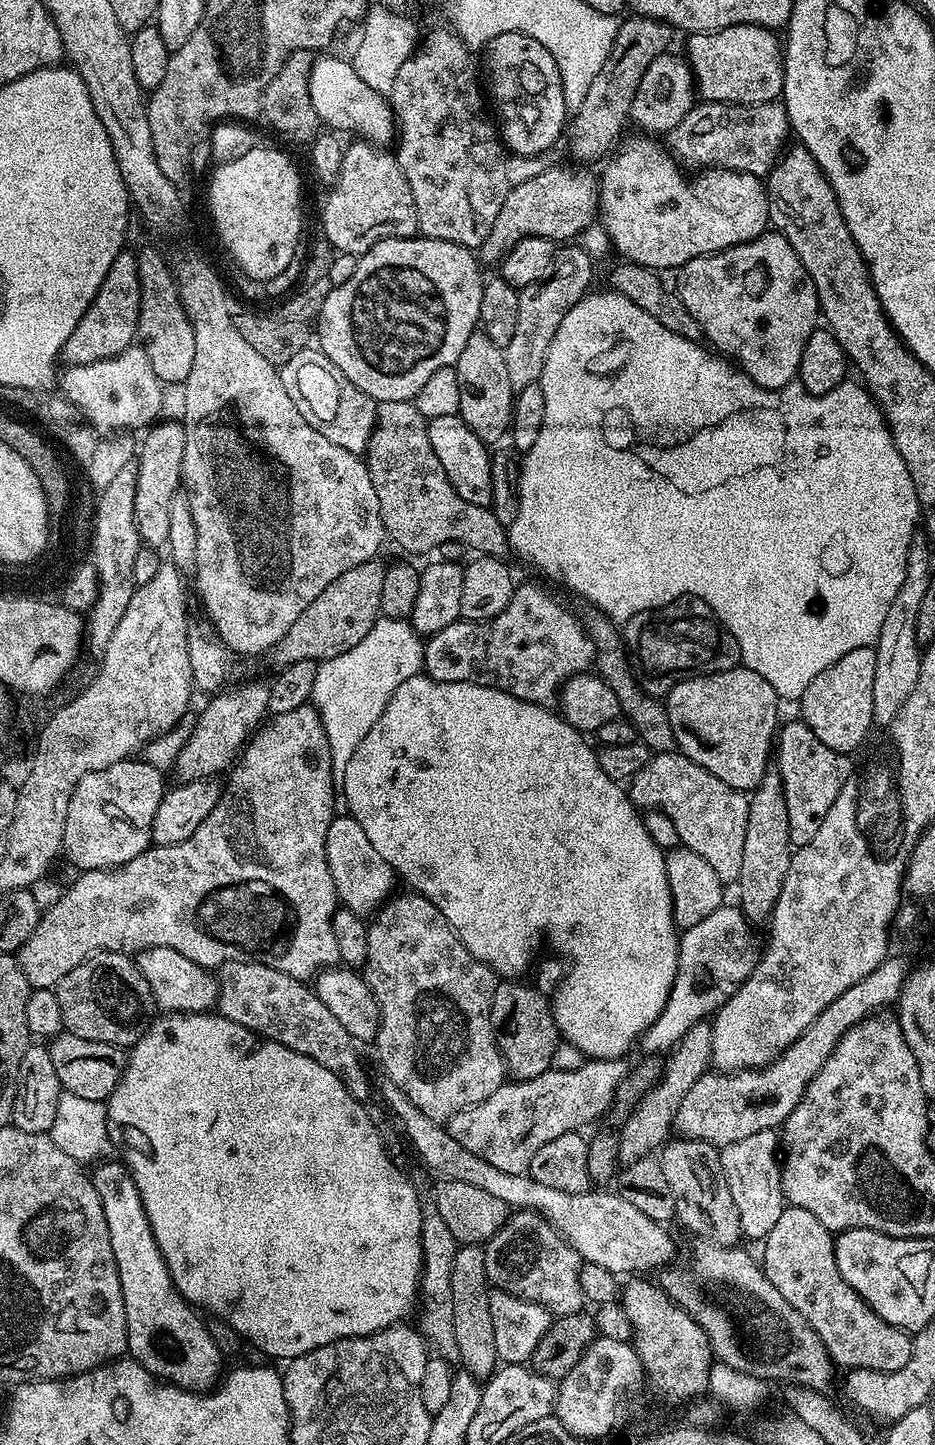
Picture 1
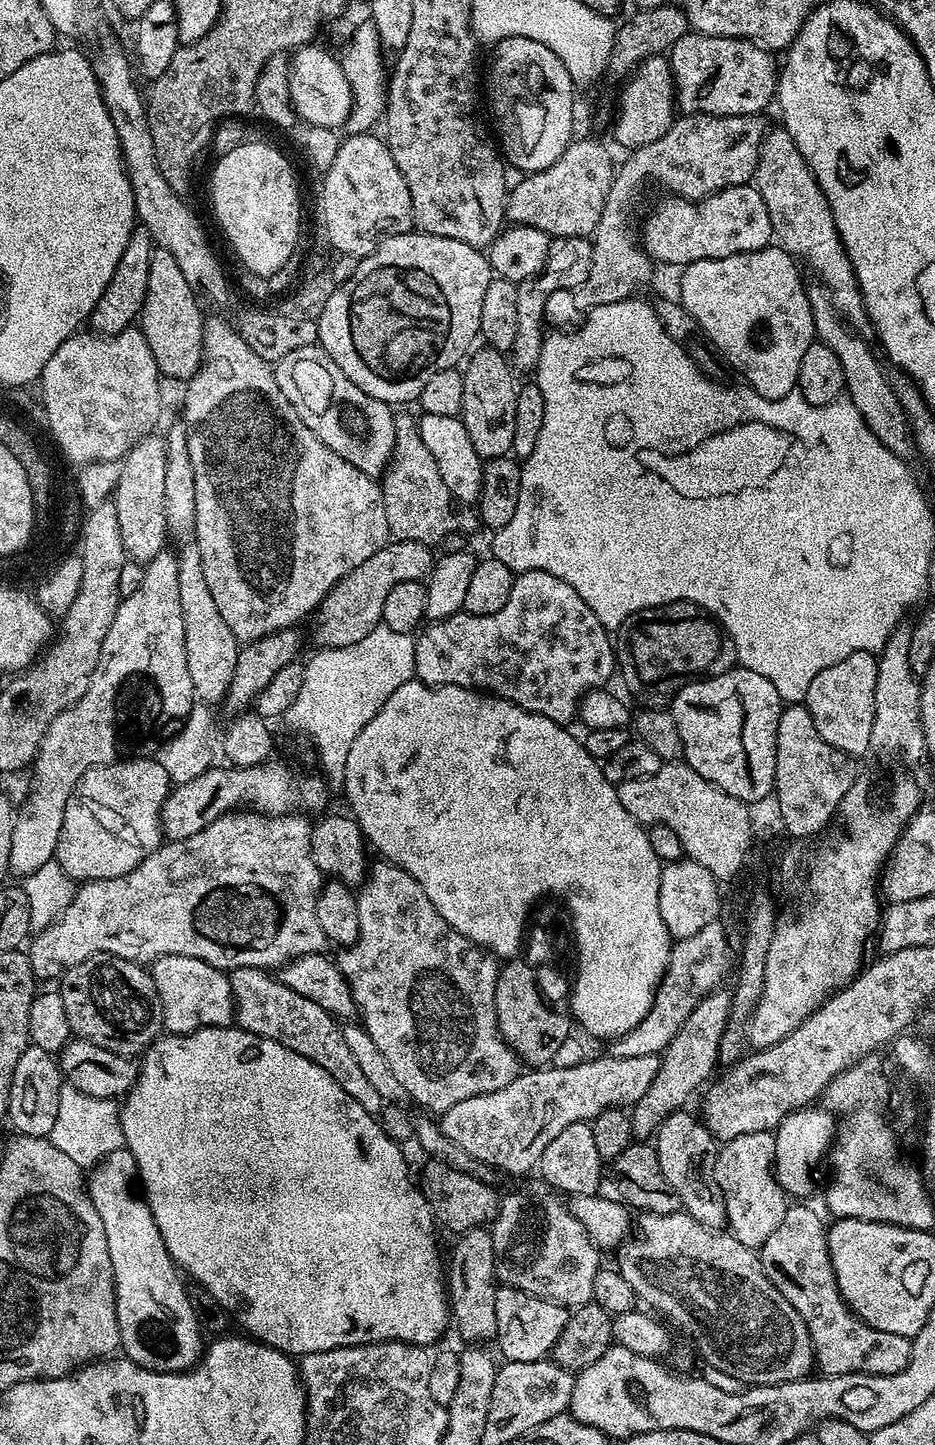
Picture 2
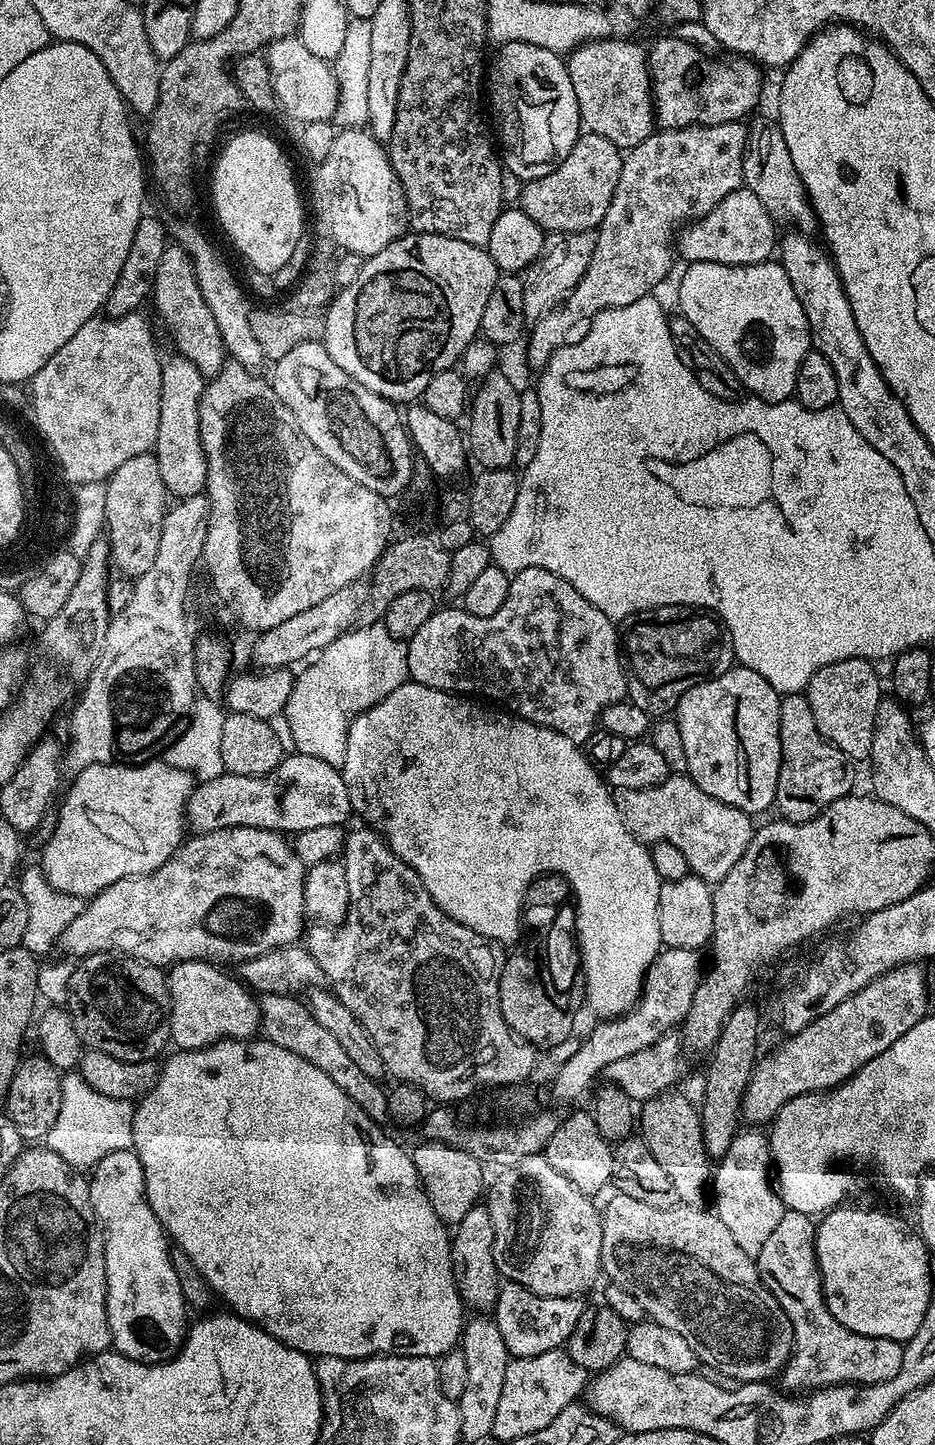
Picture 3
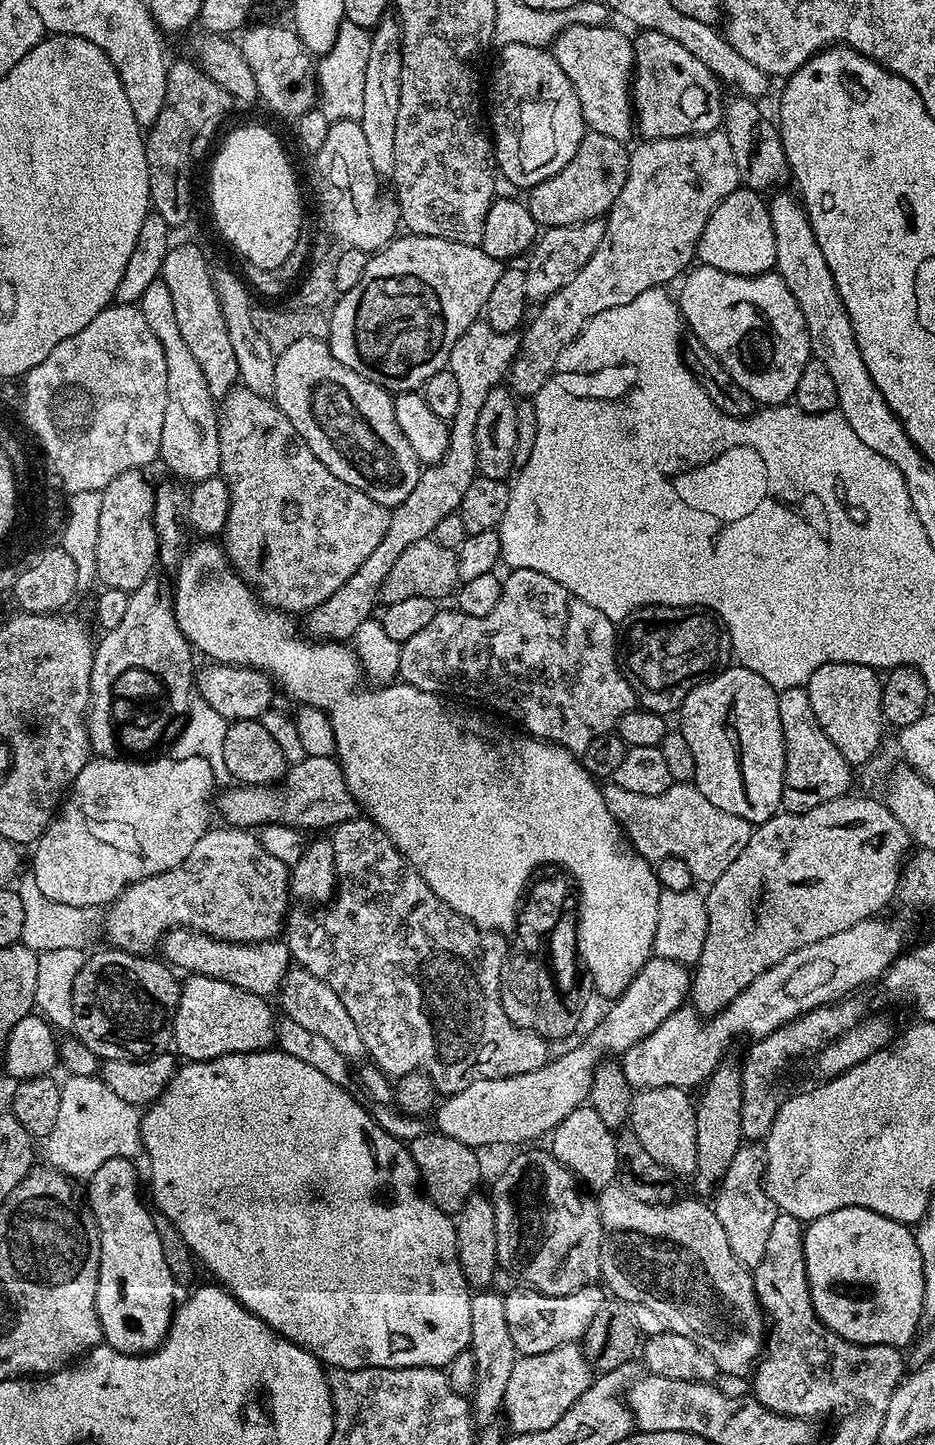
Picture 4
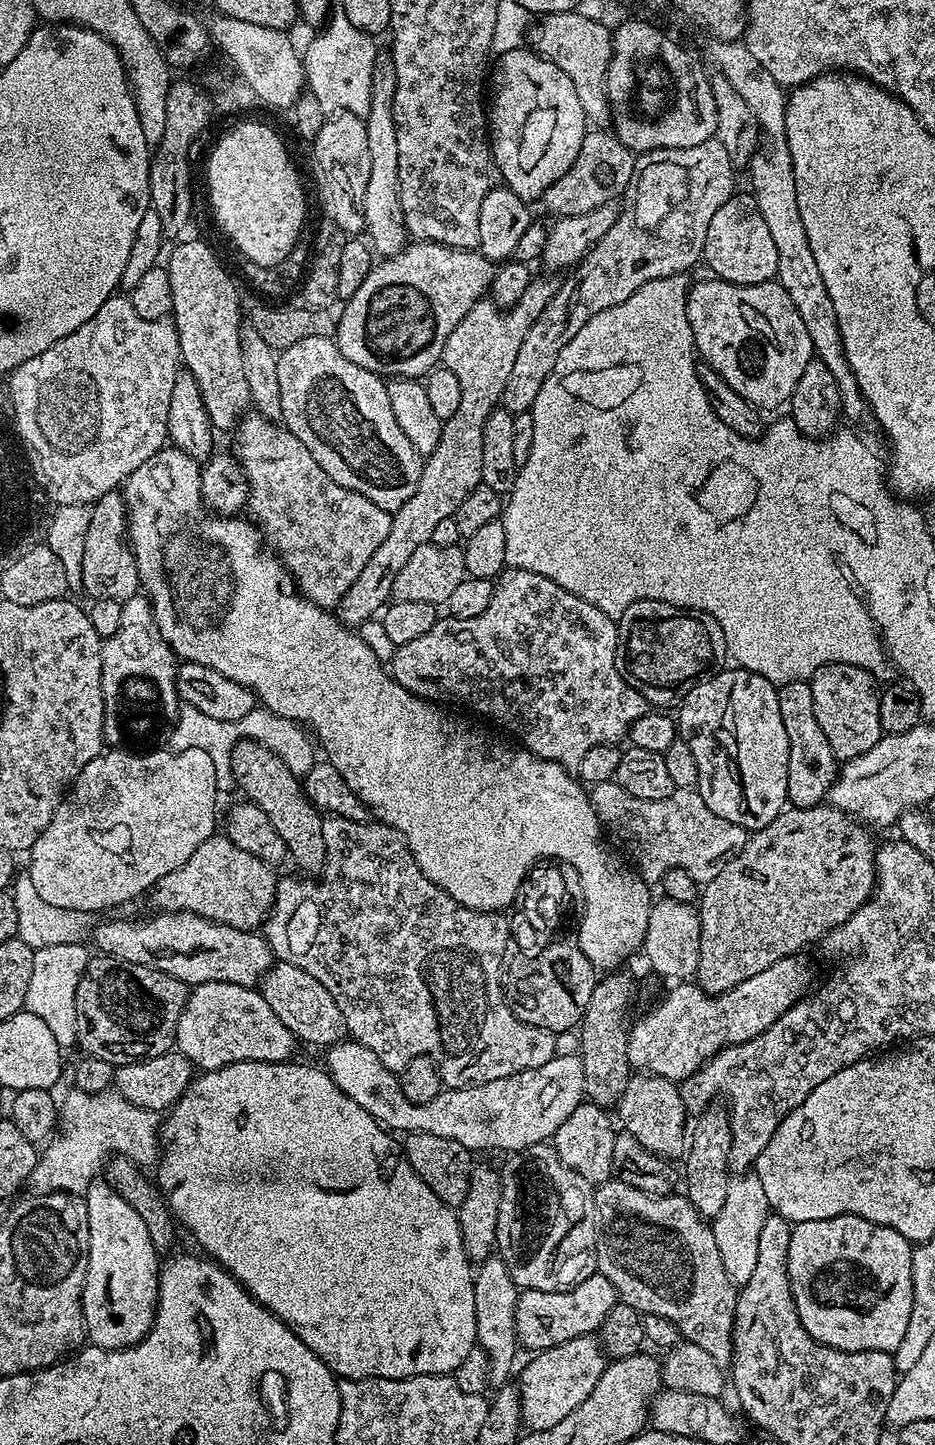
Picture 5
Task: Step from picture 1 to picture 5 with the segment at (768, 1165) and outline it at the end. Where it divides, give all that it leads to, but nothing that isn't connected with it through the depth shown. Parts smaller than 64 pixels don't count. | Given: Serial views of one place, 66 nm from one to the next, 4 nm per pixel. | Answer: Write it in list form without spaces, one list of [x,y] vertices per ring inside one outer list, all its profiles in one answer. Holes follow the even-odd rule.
[[[736,1174],[729,1179],[726,1203],[714,1217],[712,1233],[718,1242],[718,1254],[722,1254],[726,1274],[737,1286],[750,1282],[750,1274],[754,1274],[754,1265],[758,1263],[758,1238],[769,1214],[766,1190],[762,1190],[762,1182],[756,1175]]]

